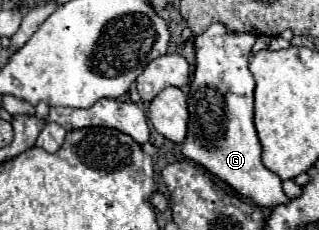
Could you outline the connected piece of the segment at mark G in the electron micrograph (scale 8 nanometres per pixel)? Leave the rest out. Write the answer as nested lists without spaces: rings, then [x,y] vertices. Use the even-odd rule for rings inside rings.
[[[223,23],[209,25],[201,35],[195,35],[195,71],[189,85],[189,135],[183,143],[183,155],[203,165],[209,173],[229,183],[241,195],[253,199],[259,207],[277,207],[289,203],[289,197],[281,189],[281,179],[261,163],[261,143],[253,125],[253,89],[255,81],[247,69],[251,47],[255,43],[253,33],[229,33]]]

